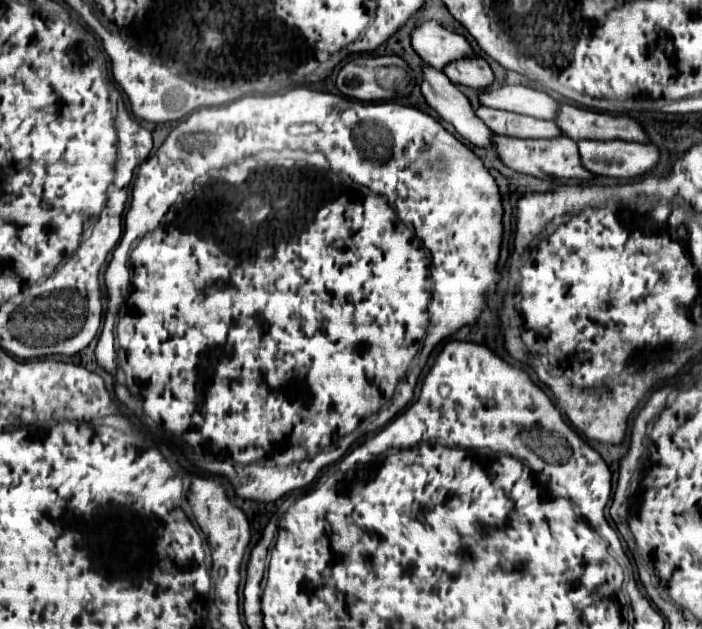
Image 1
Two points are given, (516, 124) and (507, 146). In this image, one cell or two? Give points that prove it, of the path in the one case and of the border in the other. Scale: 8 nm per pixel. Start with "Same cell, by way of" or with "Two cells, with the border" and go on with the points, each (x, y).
Two cells, with the border (493, 134), (507, 135), (510, 137), (519, 137), (524, 139), (551, 139), (563, 134)

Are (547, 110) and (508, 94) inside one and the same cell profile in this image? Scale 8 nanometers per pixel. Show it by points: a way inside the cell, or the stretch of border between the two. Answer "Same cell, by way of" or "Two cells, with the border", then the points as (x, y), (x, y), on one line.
Same cell, by way of (526, 103)

